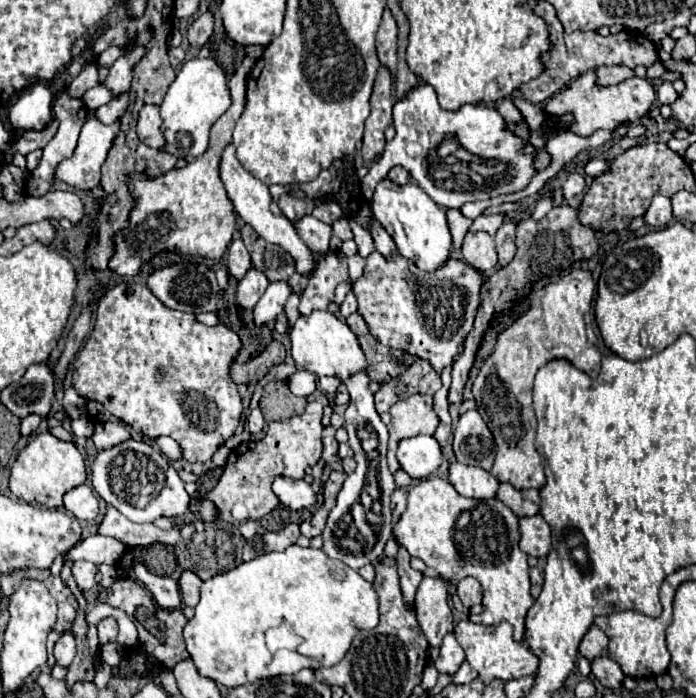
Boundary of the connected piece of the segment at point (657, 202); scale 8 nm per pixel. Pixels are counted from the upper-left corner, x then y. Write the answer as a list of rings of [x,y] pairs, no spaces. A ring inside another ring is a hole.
[[[656,194],[652,204],[650,204],[650,208],[644,214],[644,220],[652,228],[664,228],[664,226],[668,226],[674,220],[670,198],[662,196],[662,194]]]

